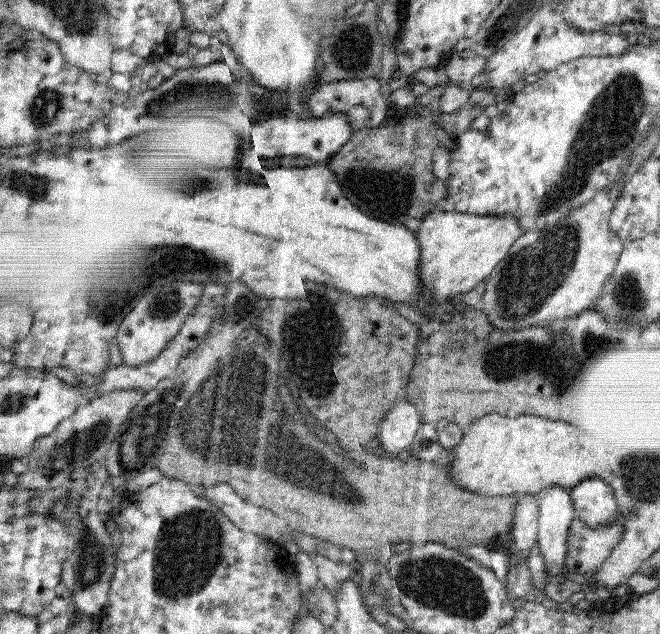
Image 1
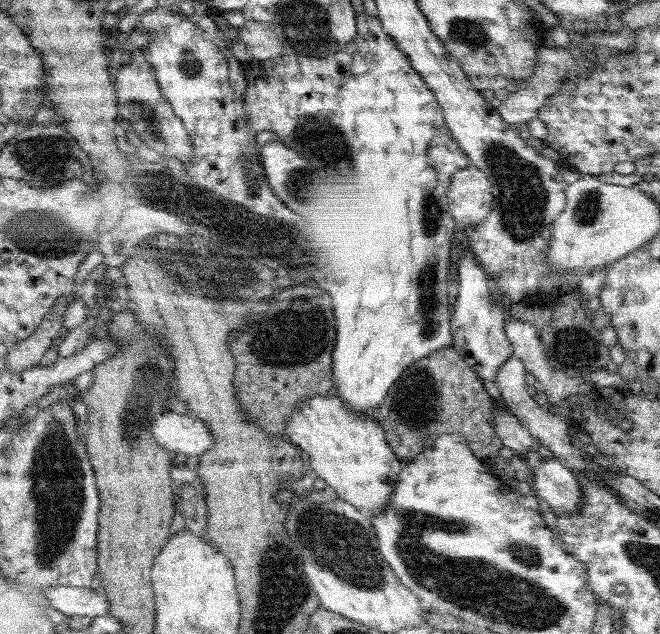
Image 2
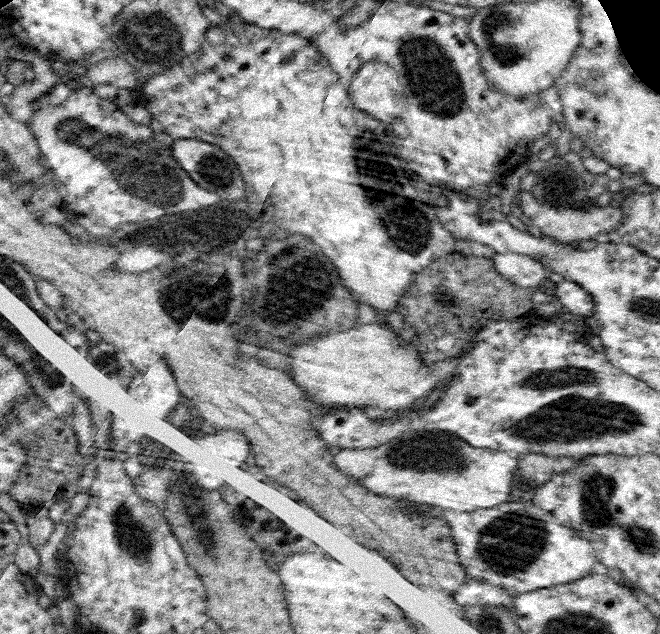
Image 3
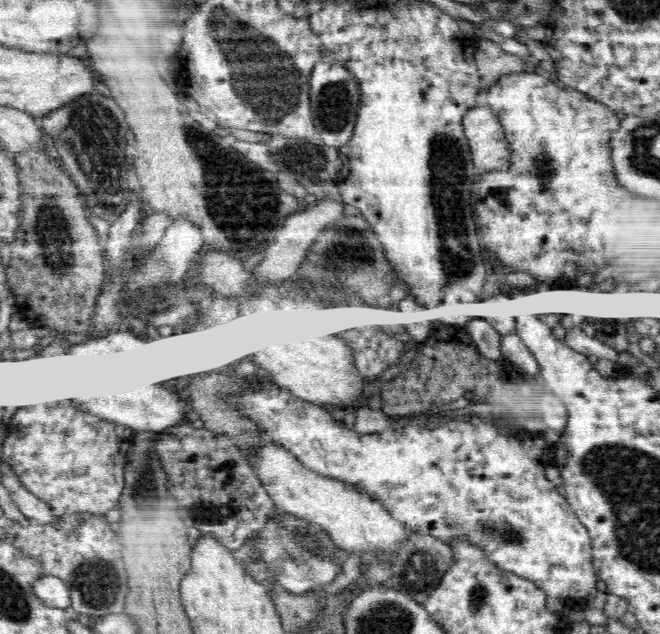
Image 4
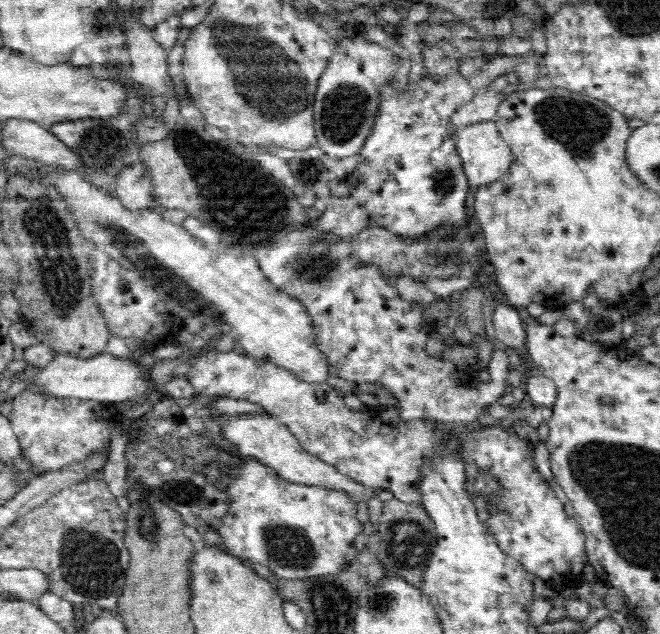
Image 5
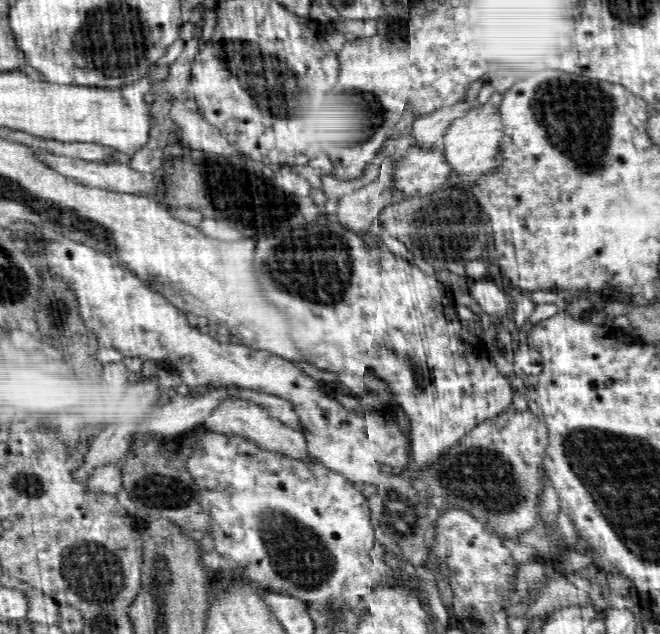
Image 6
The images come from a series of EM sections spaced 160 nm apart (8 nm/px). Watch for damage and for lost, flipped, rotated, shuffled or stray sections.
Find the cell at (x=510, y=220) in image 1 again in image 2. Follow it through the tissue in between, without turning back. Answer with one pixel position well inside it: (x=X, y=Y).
(x=352, y=454)

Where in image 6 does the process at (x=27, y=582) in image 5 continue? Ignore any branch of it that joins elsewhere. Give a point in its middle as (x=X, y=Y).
(x=3, y=604)

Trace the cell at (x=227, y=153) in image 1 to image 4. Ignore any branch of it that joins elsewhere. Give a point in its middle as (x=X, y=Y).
(x=484, y=133)

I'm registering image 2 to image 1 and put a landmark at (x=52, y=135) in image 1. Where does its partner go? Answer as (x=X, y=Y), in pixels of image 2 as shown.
(x=448, y=57)

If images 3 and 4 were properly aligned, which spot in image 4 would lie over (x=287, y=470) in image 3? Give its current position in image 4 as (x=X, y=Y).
(x=232, y=451)

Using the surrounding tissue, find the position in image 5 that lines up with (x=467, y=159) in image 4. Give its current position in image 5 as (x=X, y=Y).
(x=468, y=173)

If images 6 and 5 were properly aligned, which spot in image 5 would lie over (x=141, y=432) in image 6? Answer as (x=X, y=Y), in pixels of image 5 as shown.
(x=137, y=428)

